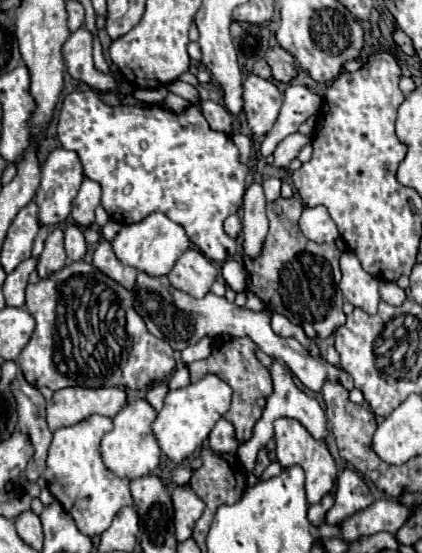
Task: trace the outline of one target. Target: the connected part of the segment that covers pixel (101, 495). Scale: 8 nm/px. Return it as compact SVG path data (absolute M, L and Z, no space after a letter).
M90 415L76 425L56 429L44 469L48 491L74 517L78 529L90 537L102 535L110 527L114 515L134 501L130 495L130 479L114 475L100 457L100 439L110 427L110 417Z

